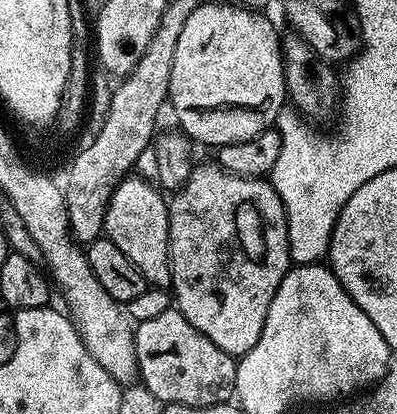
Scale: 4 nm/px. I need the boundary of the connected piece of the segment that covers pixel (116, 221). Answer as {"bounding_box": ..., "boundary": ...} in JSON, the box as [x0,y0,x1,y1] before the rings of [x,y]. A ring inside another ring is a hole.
{"bounding_box":[103,176,173,288],"boundary":[[[126,176],[113,190],[109,201],[109,207],[105,213],[105,225],[103,227],[104,237],[110,238],[115,248],[123,251],[123,256],[139,268],[139,272],[145,277],[146,283],[153,288],[165,288],[172,283],[173,273],[169,263],[169,207],[162,191],[152,181],[140,176]]]}

